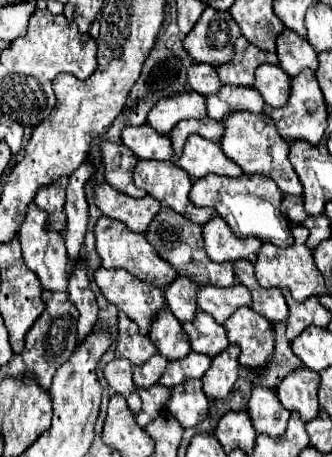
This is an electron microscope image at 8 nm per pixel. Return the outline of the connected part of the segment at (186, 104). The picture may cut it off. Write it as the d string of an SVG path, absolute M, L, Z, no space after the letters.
M180 92L170 98L158 100L152 110L148 112L148 124L160 132L168 134L180 120L186 118L202 118L206 116L206 102L204 96L198 92Z

